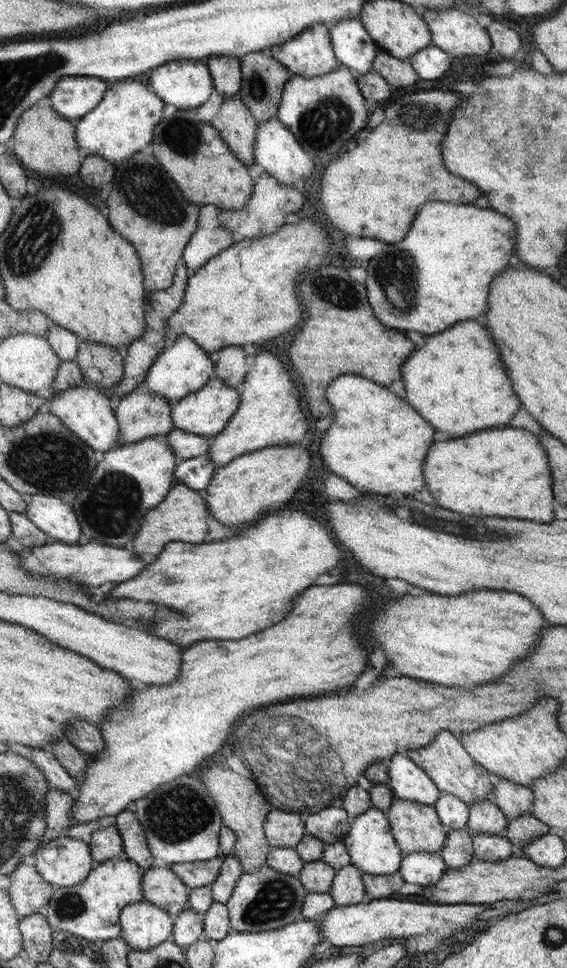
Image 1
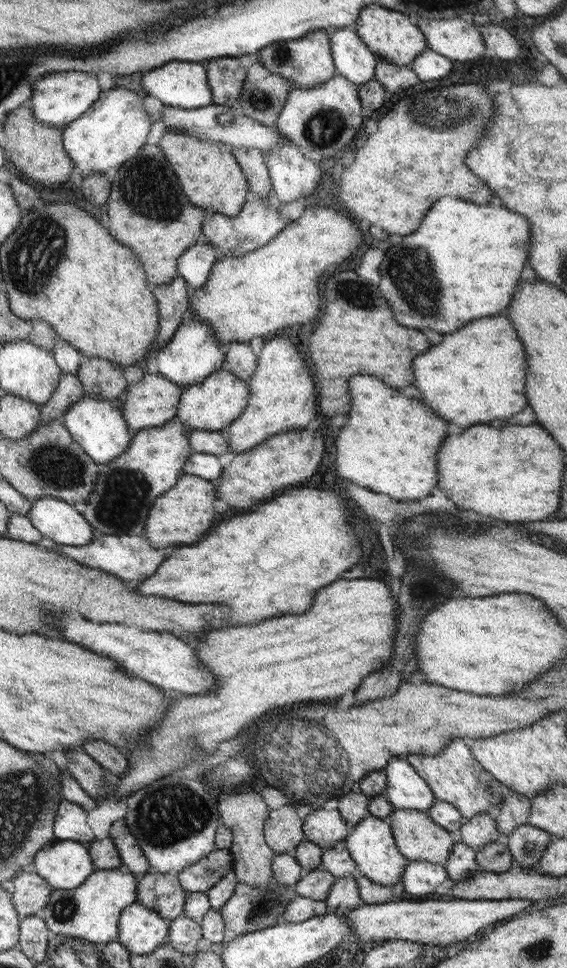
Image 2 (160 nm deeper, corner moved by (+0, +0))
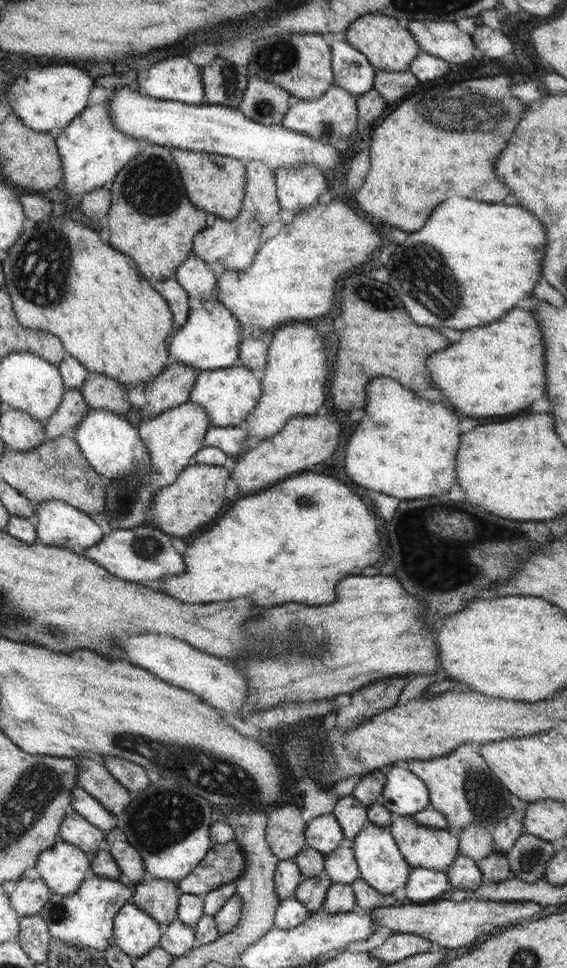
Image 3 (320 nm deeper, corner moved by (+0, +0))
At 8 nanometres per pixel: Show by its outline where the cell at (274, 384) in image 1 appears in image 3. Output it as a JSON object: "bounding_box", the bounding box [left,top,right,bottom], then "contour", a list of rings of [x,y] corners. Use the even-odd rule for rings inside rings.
{"bounding_box":[247,324,328,438],"contour":[[[287,324],[274,334],[267,367],[260,373],[262,397],[247,418],[249,437],[268,438],[280,432],[290,417],[316,415],[328,394],[328,356],[320,332],[306,324]]]}

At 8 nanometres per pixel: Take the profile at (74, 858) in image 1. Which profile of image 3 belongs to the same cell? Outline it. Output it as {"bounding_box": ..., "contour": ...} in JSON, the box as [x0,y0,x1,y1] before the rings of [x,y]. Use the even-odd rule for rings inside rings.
{"bounding_box":[38,840,91,896],"contour":[[[58,840],[39,854],[38,871],[51,890],[60,896],[71,896],[91,875],[90,856],[72,843]]]}

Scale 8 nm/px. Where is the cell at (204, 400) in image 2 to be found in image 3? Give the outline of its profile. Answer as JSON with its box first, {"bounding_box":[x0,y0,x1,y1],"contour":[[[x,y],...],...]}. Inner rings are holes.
{"bounding_box":[189,365,262,427],"contour":[[[236,365],[218,370],[199,371],[189,400],[208,411],[212,425],[235,427],[247,420],[260,397],[262,397],[260,374],[244,365]]]}

